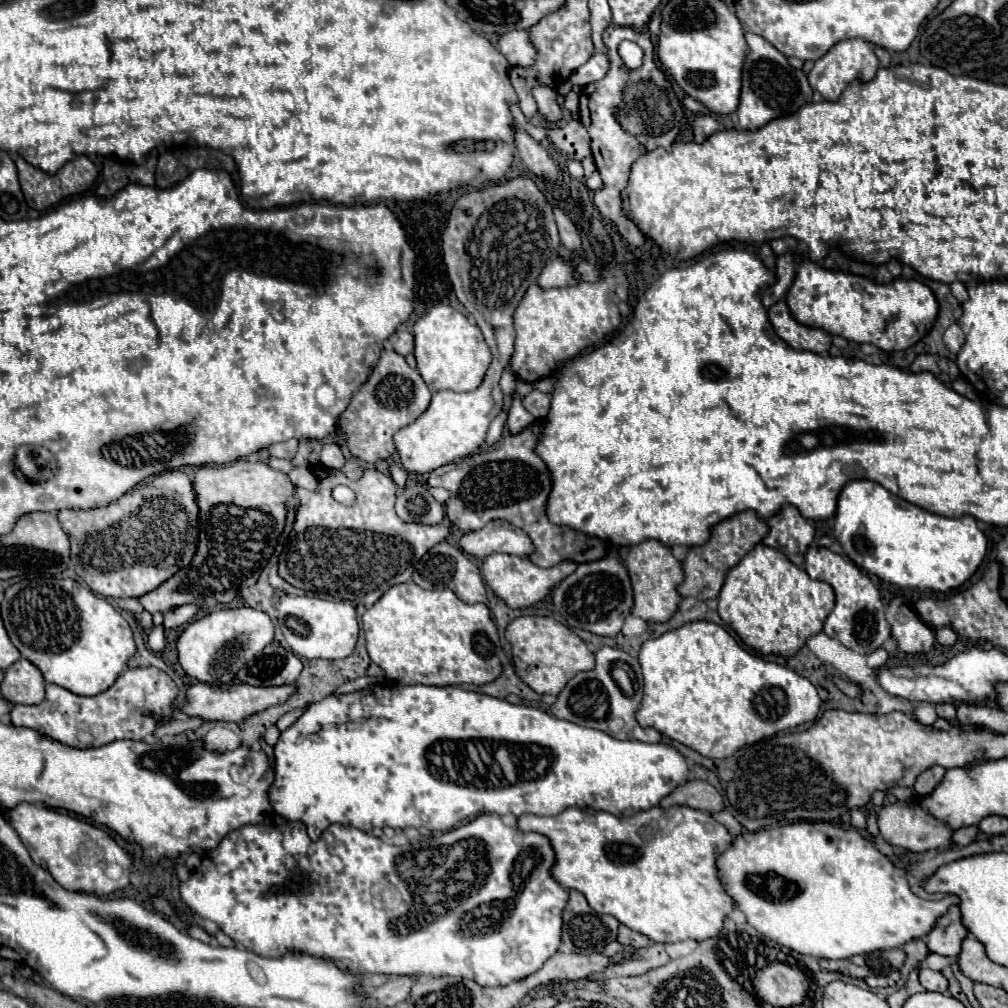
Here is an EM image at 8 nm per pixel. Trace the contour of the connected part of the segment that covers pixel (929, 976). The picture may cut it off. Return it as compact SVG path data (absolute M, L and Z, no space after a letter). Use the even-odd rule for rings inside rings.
M921 969L919 971L919 981L921 985L927 989L927 991L937 991L937 993L947 993L947 979L937 973L937 971L931 971L931 969Z

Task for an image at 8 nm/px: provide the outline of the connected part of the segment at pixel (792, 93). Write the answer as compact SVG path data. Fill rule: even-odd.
M747 33L745 39L749 43L749 55L743 69L743 89L737 117L741 129L757 131L757 127L763 127L773 119L779 119L781 115L793 115L793 111L799 111L803 105L811 101L813 91L809 87L807 75L801 69L793 69L787 63L787 57L781 51L777 51L771 43L753 33Z

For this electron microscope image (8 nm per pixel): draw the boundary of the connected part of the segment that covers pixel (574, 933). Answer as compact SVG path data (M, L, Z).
M569 891L569 903L563 913L563 943L573 953L599 953L607 941L615 941L619 921L609 917L609 927L589 907L579 891Z

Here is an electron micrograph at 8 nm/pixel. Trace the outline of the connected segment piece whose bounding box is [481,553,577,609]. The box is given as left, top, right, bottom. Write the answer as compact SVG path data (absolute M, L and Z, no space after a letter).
M507 553L487 555L483 559L483 565L481 565L481 573L483 573L485 583L513 609L529 607L529 605L545 599L553 591L553 587L557 583L561 583L561 579L571 575L575 569L577 569L577 563L573 563L573 561L565 561L565 563L559 563L555 567L543 569L543 567L537 567L535 563L531 563L529 559L507 555Z

